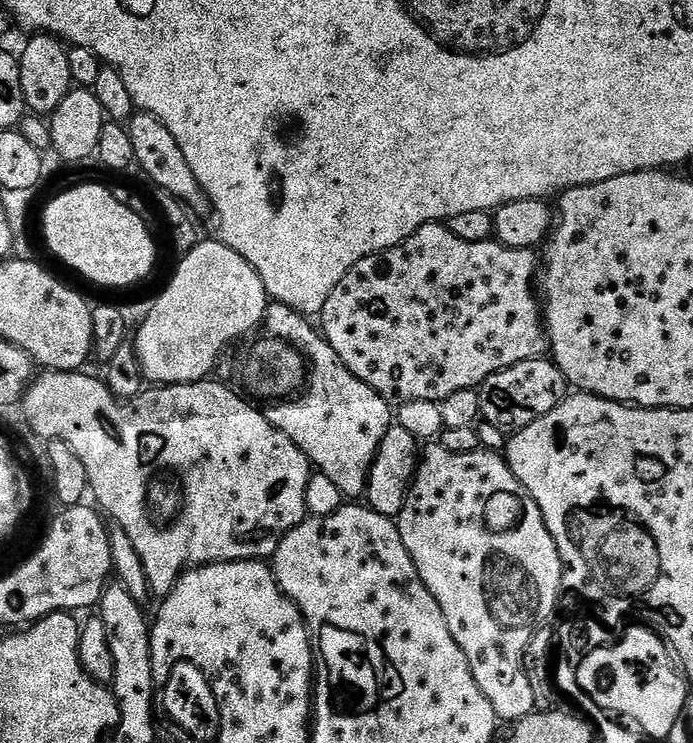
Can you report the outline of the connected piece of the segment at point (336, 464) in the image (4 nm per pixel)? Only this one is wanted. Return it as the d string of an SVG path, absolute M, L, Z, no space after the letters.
M269 303L263 327L267 335L278 336L300 349L308 367L302 394L273 403L266 412L268 421L308 456L315 471L335 482L345 498L363 497L368 491L368 476L380 443L394 424L393 405L366 386L362 378L350 374L346 362L334 354L334 346L301 312L285 304Z

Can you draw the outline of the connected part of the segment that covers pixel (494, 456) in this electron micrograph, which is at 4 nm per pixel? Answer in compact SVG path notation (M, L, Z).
M432 442L423 449L419 457L419 467L408 489L408 496L405 498L405 505L396 520L396 529L402 534L402 542L430 594L438 602L442 614L446 618L446 626L450 626L450 634L454 634L454 642L462 646L462 654L466 654L466 662L470 662L470 670L474 674L474 682L478 682L478 690L490 698L490 706L494 706L497 717L501 721L512 720L519 722L526 717L533 715L536 707L534 692L531 689L527 674L524 673L524 652L530 646L532 636L537 629L545 622L551 621L552 611L557 611L560 603L560 583L564 573L564 564L558 554L558 546L542 518L542 510L538 510L538 502L522 486L520 479L510 470L507 459L503 455L492 450L481 450L470 454L454 454L443 448L439 442Z

